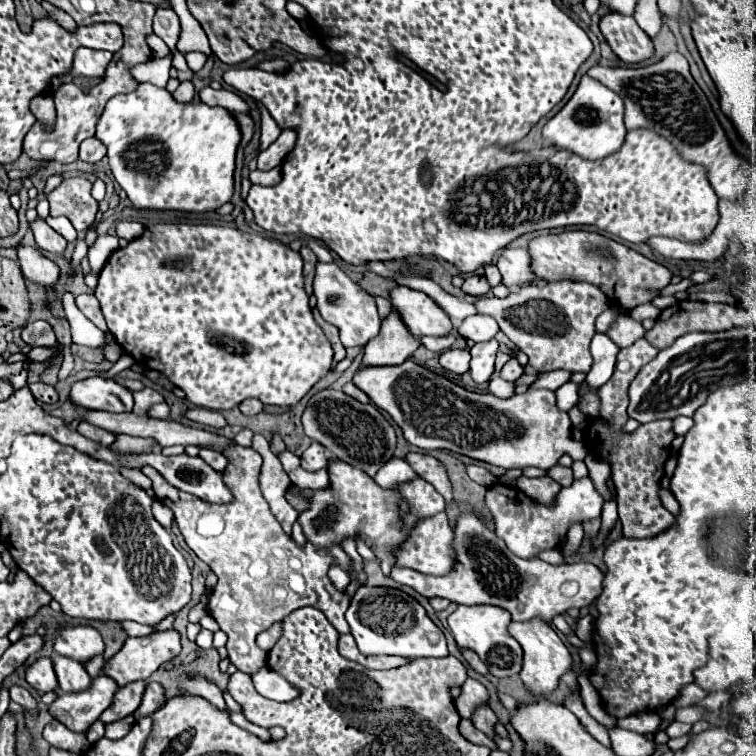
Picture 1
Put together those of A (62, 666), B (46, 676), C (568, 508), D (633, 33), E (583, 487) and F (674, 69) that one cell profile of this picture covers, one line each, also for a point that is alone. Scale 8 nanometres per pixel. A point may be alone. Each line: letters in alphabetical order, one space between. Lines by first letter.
A
B
C E
D
F

